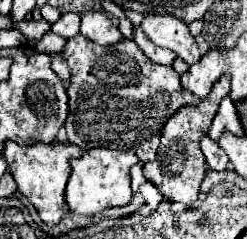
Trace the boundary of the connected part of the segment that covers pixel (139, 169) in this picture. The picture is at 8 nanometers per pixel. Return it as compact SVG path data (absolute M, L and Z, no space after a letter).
M139 161L130 169L131 188L133 192L137 192L139 187L147 181L143 173L144 163Z

